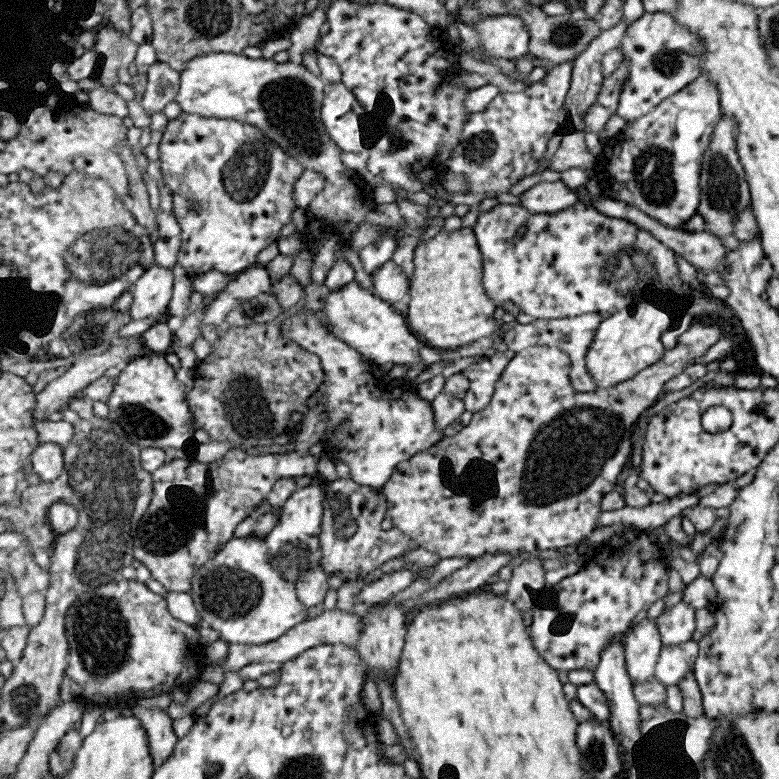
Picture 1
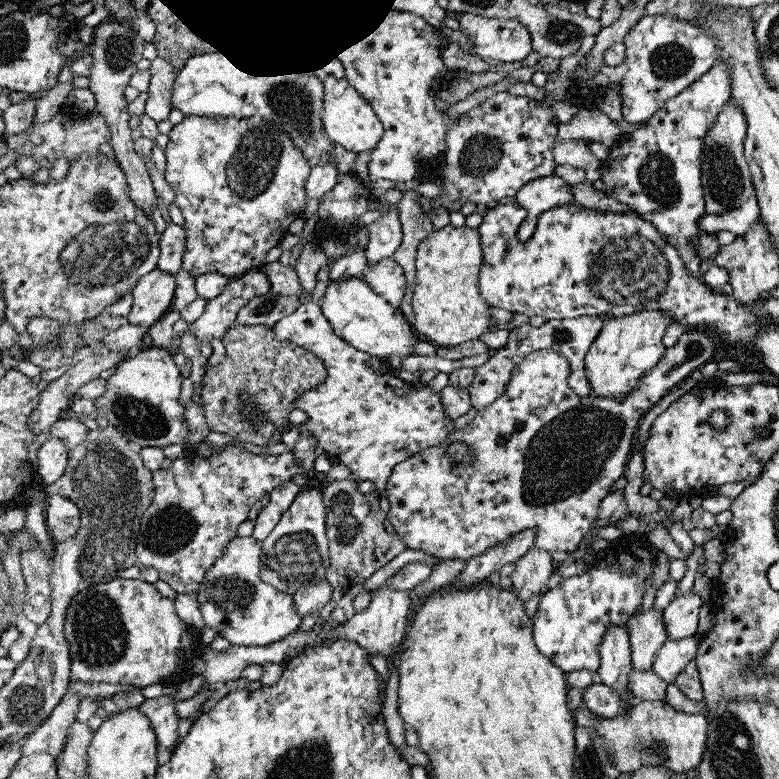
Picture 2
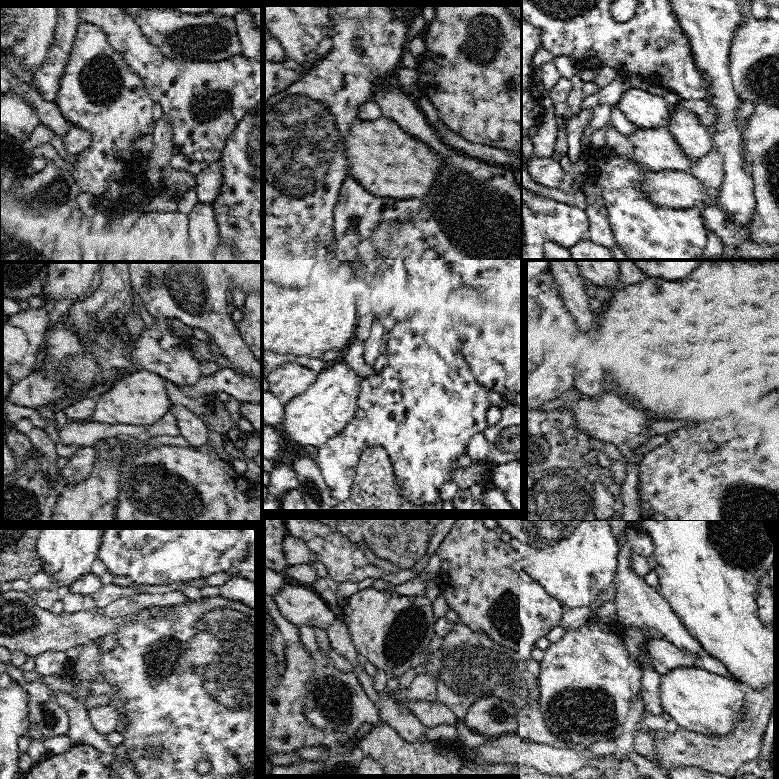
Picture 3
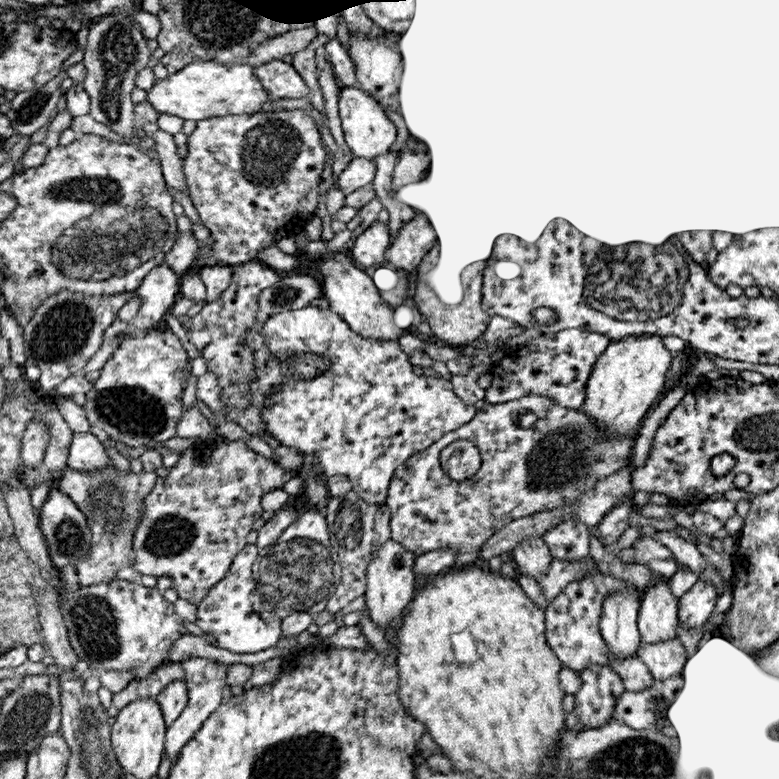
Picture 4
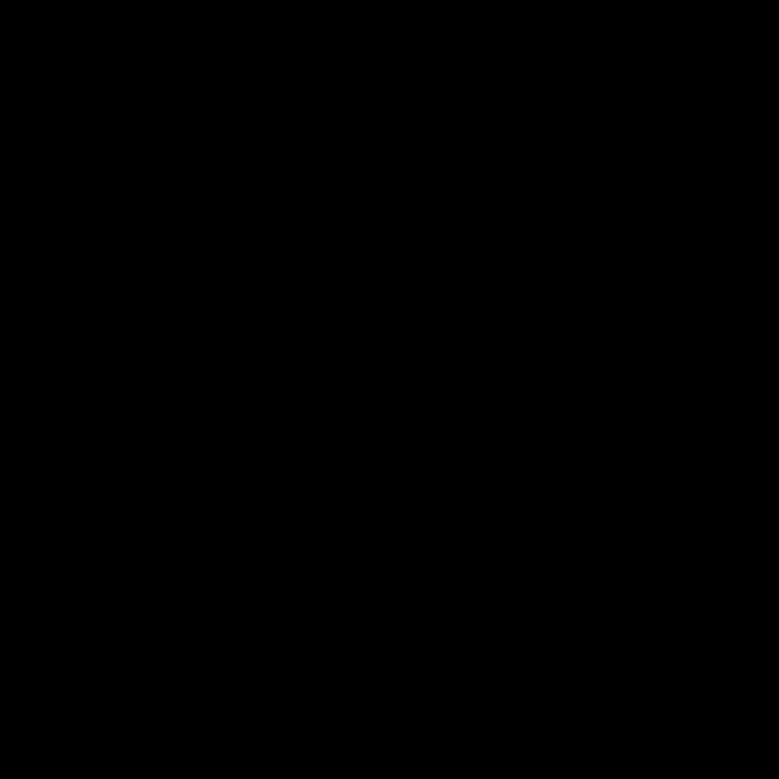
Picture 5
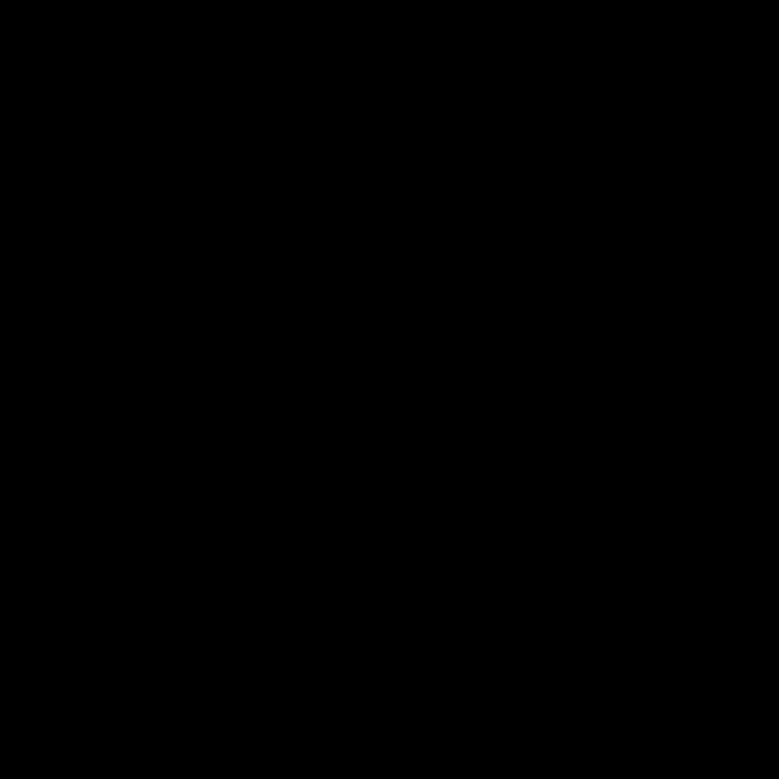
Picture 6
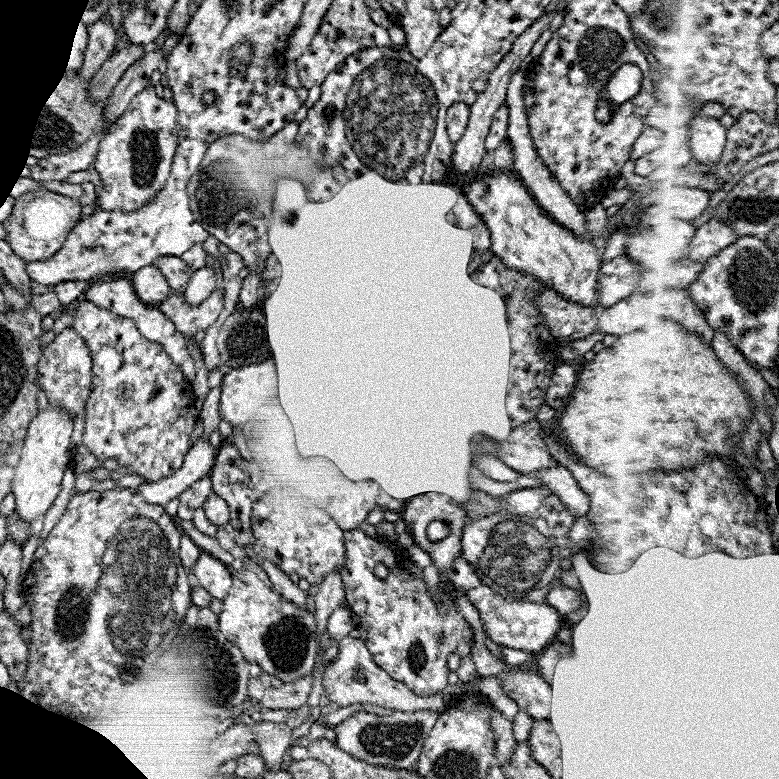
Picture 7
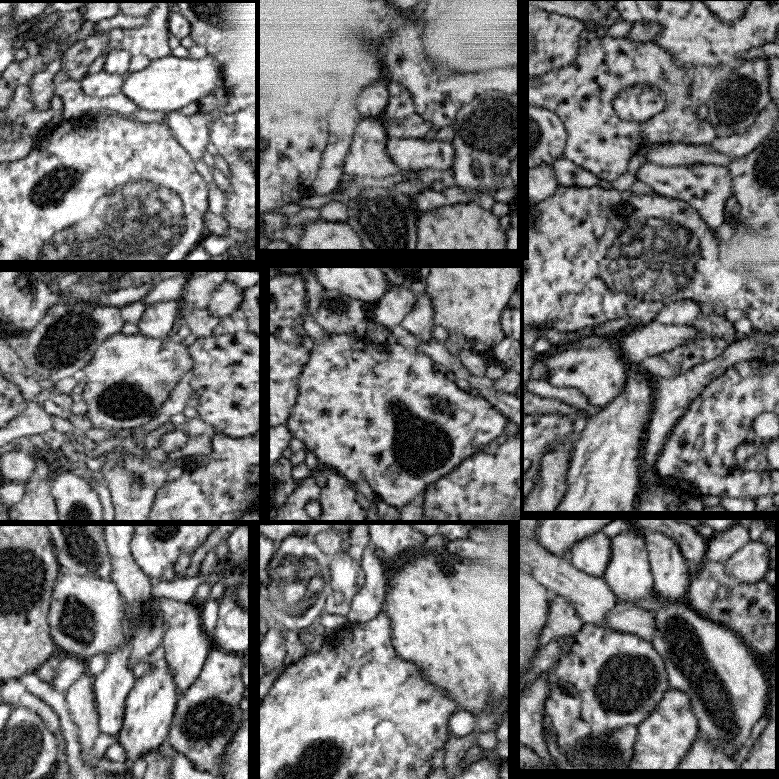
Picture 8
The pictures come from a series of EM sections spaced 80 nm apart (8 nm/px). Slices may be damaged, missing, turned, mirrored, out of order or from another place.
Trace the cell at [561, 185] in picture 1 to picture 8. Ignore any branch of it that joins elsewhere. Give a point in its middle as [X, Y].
[540, 183]

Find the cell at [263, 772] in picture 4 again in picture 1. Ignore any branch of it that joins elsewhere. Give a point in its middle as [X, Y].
[311, 741]

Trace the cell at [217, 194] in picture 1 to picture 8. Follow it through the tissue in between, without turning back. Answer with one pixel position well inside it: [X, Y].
[292, 118]

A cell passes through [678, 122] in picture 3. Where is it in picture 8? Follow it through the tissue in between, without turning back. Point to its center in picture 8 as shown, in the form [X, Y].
[626, 618]

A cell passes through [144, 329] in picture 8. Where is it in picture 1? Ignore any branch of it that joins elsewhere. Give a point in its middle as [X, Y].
[152, 294]

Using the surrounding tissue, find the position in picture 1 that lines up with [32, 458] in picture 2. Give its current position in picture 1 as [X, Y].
[32, 458]

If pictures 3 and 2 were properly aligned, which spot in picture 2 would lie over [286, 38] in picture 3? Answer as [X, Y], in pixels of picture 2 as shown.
[733, 249]

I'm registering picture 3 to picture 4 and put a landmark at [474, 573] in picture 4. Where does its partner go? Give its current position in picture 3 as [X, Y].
[594, 324]

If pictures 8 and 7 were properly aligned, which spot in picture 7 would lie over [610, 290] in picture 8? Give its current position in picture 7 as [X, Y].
[401, 169]

